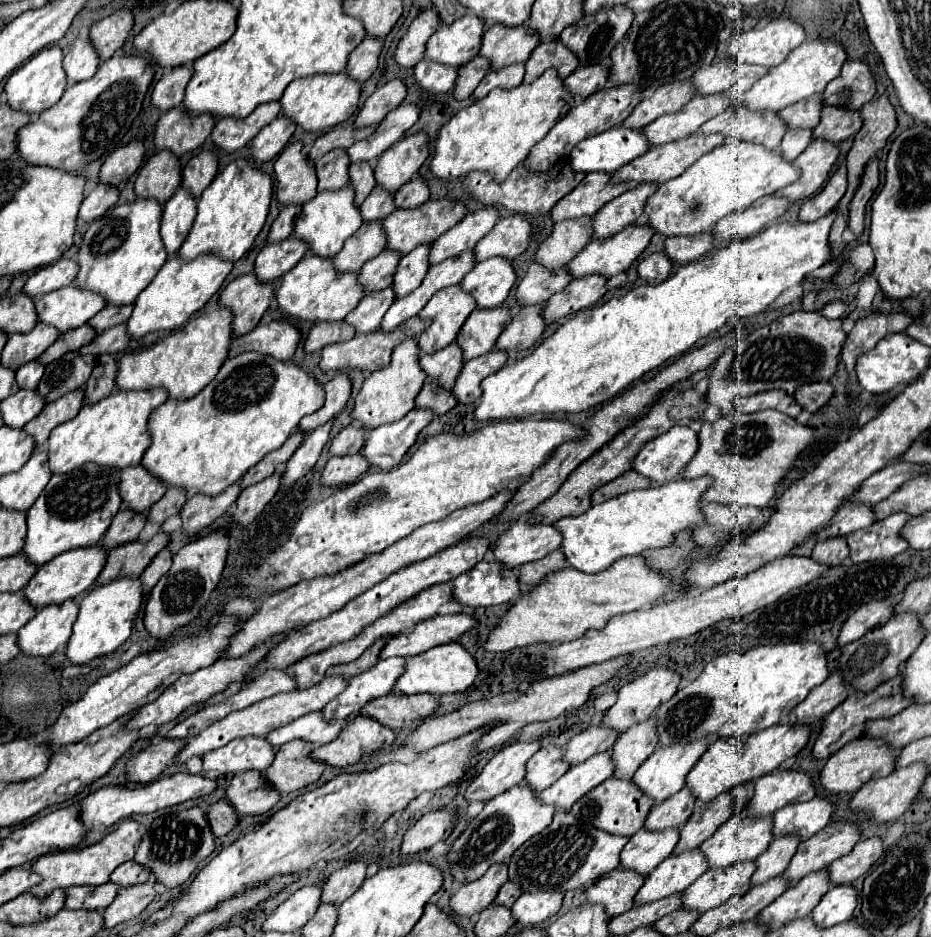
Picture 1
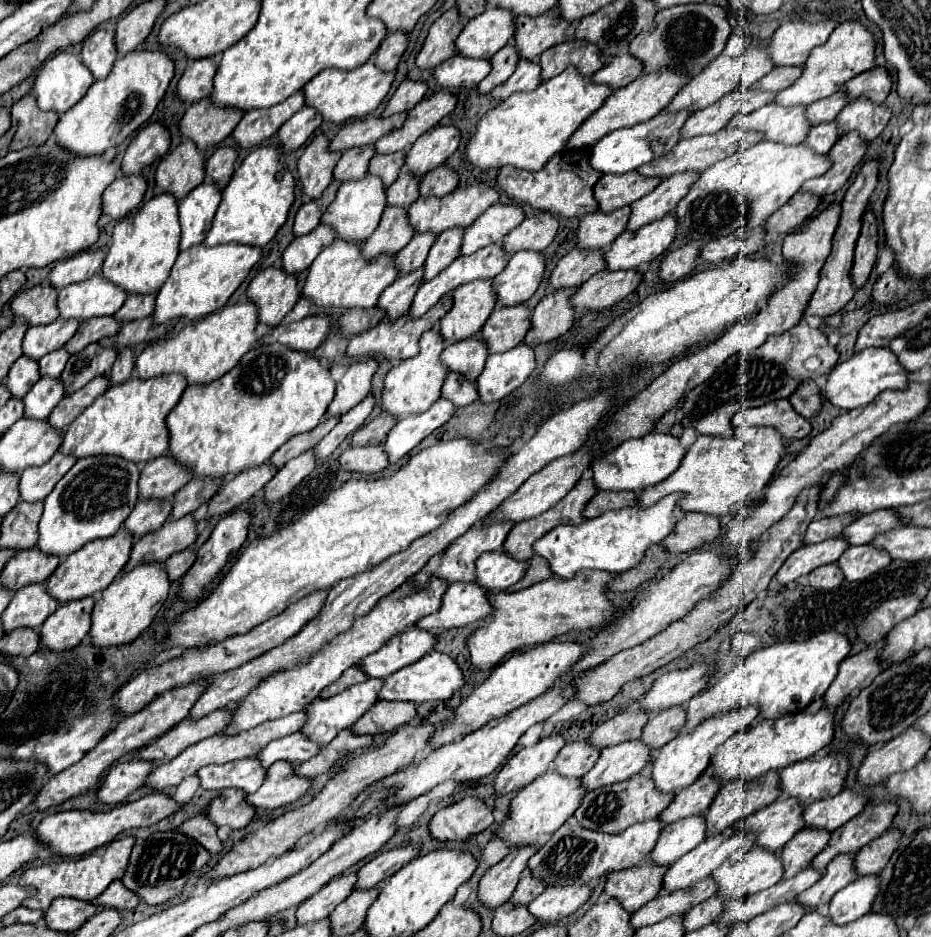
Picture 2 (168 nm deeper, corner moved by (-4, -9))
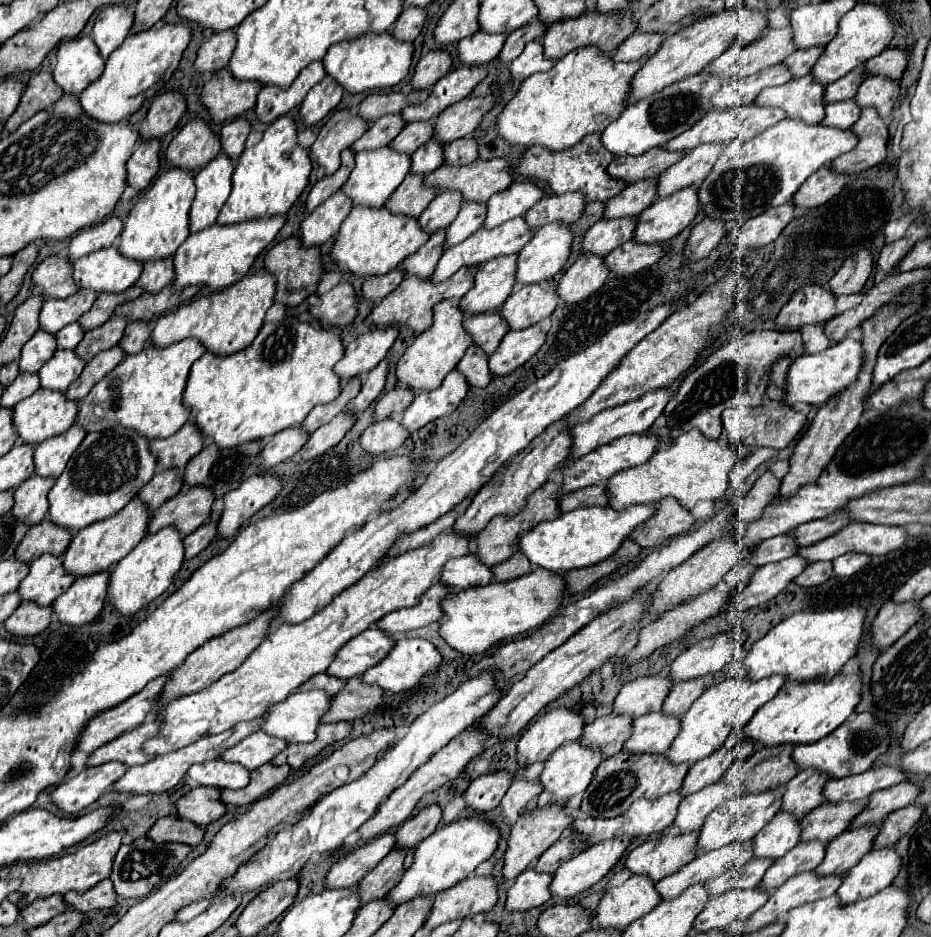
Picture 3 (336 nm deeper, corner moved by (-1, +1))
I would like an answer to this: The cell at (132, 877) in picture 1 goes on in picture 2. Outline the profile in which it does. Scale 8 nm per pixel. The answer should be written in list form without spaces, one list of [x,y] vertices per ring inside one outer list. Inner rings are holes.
[[[114,880],[100,898],[94,900],[94,904],[102,904],[106,908],[118,908],[118,910],[130,910],[140,904],[140,896],[136,892],[130,892],[122,880]]]

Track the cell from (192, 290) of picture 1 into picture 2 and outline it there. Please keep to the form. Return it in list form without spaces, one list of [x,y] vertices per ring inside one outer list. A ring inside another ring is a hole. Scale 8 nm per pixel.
[[[204,244],[192,246],[178,254],[176,264],[160,288],[154,304],[152,322],[164,324],[172,318],[186,318],[186,320],[198,320],[204,318],[216,310],[220,310],[232,292],[242,284],[242,280],[248,276],[250,268],[258,262],[262,250],[258,248],[240,248],[240,244],[220,244],[220,248],[204,248]]]

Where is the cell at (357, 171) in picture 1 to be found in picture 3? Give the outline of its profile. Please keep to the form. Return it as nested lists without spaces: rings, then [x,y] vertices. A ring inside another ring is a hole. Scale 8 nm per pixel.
[[[409,122],[405,130],[391,142],[397,152],[409,152],[413,154],[421,144],[429,142],[433,136],[433,122]]]

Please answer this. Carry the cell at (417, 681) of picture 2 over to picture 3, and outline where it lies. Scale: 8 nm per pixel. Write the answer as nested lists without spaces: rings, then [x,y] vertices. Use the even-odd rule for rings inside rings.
[[[399,638],[395,642],[395,646],[391,648],[391,652],[379,664],[365,670],[363,682],[375,684],[375,686],[383,688],[385,692],[411,690],[413,686],[417,686],[417,682],[423,678],[423,674],[429,674],[429,670],[437,670],[439,664],[441,664],[441,654],[437,652],[437,648],[431,642],[417,640],[417,638],[415,640],[413,638]]]

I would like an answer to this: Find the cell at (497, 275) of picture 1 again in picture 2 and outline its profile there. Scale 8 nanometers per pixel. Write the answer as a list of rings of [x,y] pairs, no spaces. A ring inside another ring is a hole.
[[[516,252],[506,268],[492,278],[498,306],[516,306],[528,300],[544,274],[544,258],[538,252]]]

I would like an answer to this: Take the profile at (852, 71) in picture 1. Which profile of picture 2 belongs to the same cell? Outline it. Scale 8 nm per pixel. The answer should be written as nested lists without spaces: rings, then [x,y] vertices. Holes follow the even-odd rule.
[[[876,66],[872,70],[866,70],[852,80],[846,82],[844,90],[848,100],[858,100],[858,98],[868,98],[874,104],[882,104],[892,88],[892,80],[886,72],[886,68]]]

